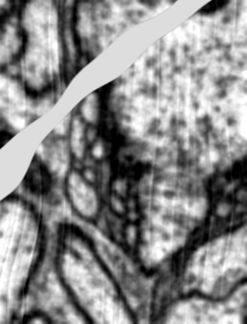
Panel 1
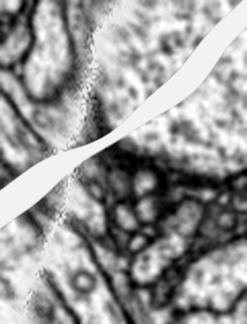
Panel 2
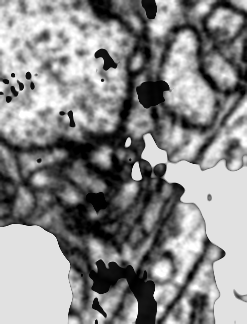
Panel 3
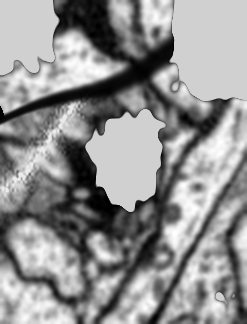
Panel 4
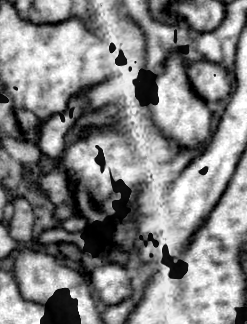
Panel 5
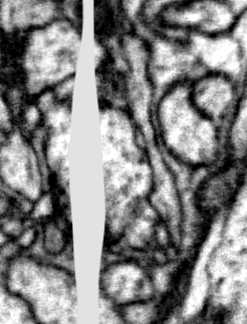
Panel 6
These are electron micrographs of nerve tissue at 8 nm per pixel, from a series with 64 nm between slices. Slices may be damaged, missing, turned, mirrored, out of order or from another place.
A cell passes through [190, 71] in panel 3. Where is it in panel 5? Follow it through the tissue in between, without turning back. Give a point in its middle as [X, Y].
[180, 112]

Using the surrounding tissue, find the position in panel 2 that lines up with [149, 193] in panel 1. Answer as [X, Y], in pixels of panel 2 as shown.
[152, 207]

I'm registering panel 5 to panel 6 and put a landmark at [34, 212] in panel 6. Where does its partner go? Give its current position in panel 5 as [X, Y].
[44, 218]

